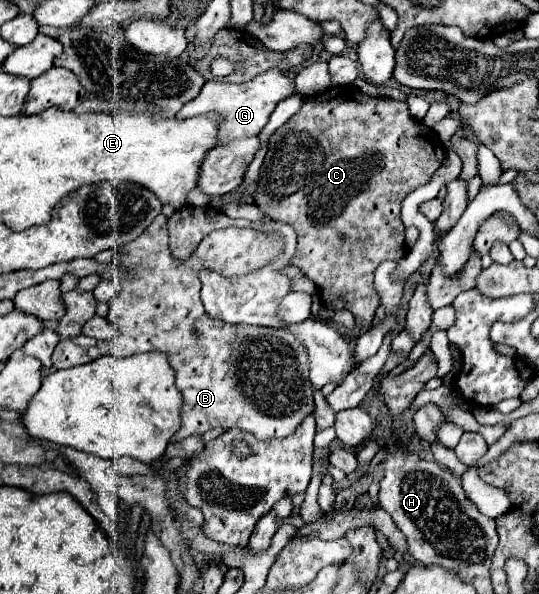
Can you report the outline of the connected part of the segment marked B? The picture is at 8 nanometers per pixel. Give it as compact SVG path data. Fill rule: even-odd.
M158 214L156 216L156 222L152 222L152 226L148 226L148 230L144 230L144 234L140 234L138 238L134 238L132 242L124 244L124 246L116 246L116 260L114 260L114 266L118 270L118 274L128 274L128 280L122 280L122 286L120 290L116 292L116 296L110 300L110 312L108 312L108 320L110 324L116 328L118 336L114 342L108 342L102 346L102 354L98 352L96 356L104 356L104 354L112 354L112 356L134 356L134 354L140 354L140 352L150 352L150 350L158 350L158 352L164 352L170 360L170 366L176 370L176 386L178 390L182 392L182 426L180 430L170 438L170 442L180 442L188 436L202 436L204 432L212 430L212 428L240 428L240 430L248 430L252 432L256 438L260 440L268 440L268 438L286 438L290 436L298 426L300 422L314 410L314 400L312 400L312 386L310 386L310 378L308 378L308 354L306 354L306 348L300 344L300 340L290 334L288 330L280 330L280 328L264 328L264 326L248 326L248 324L226 324L226 322L220 322L220 320L212 320L206 312L204 312L204 306L202 306L202 300L200 300L200 270L202 268L210 268L210 270L216 270L216 272L222 272L226 276L238 276L238 274L250 274L250 272L256 272L264 266L268 266L274 258L278 258L284 250L284 238L276 232L260 232L260 230L254 230L254 228L226 228L226 230L216 230L212 232L210 236L206 236L202 242L200 242L200 248L186 260L176 260L172 258L169 248L169 235L168 228L166 228L166 222L168 218L164 214Z

